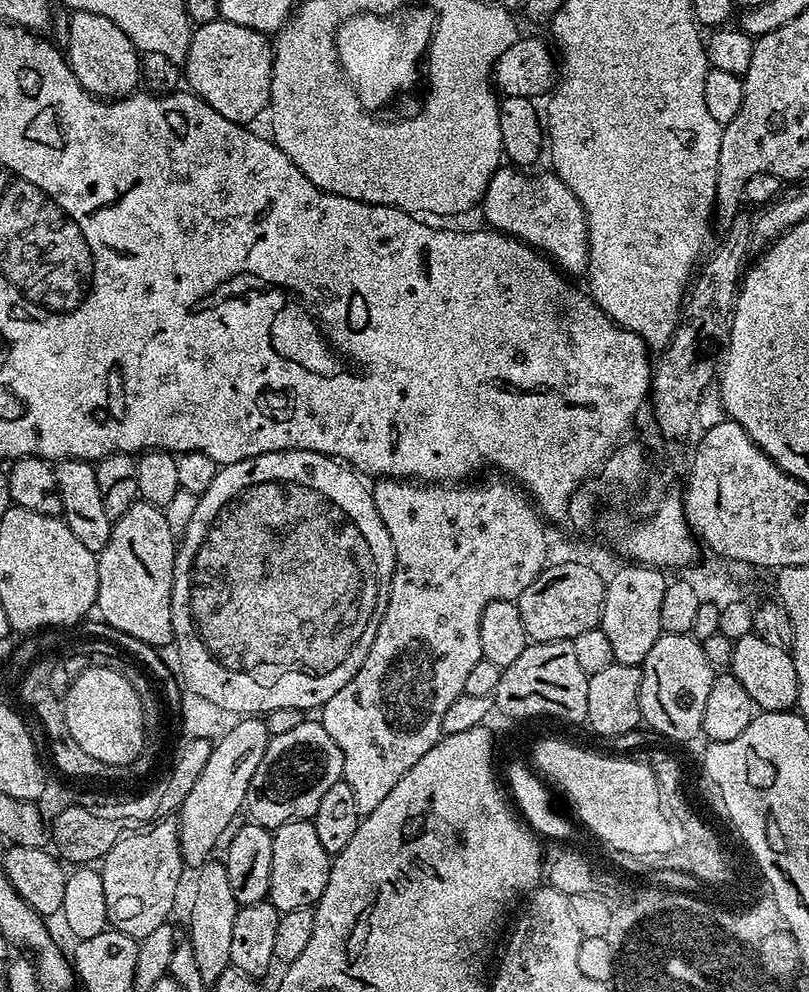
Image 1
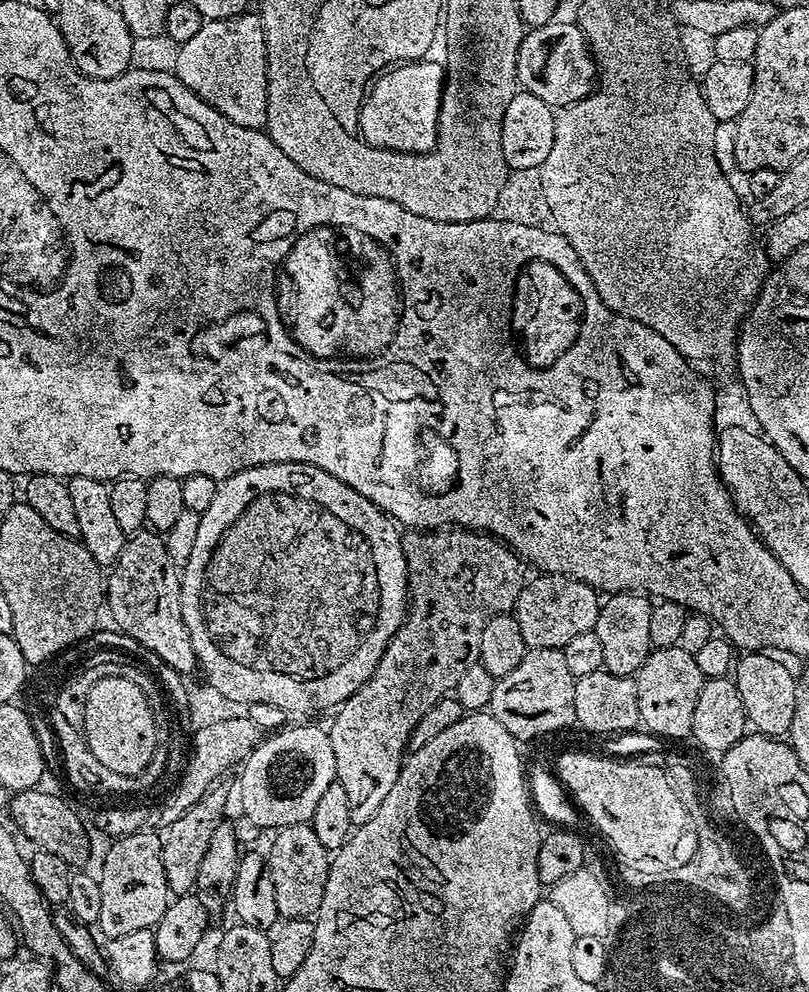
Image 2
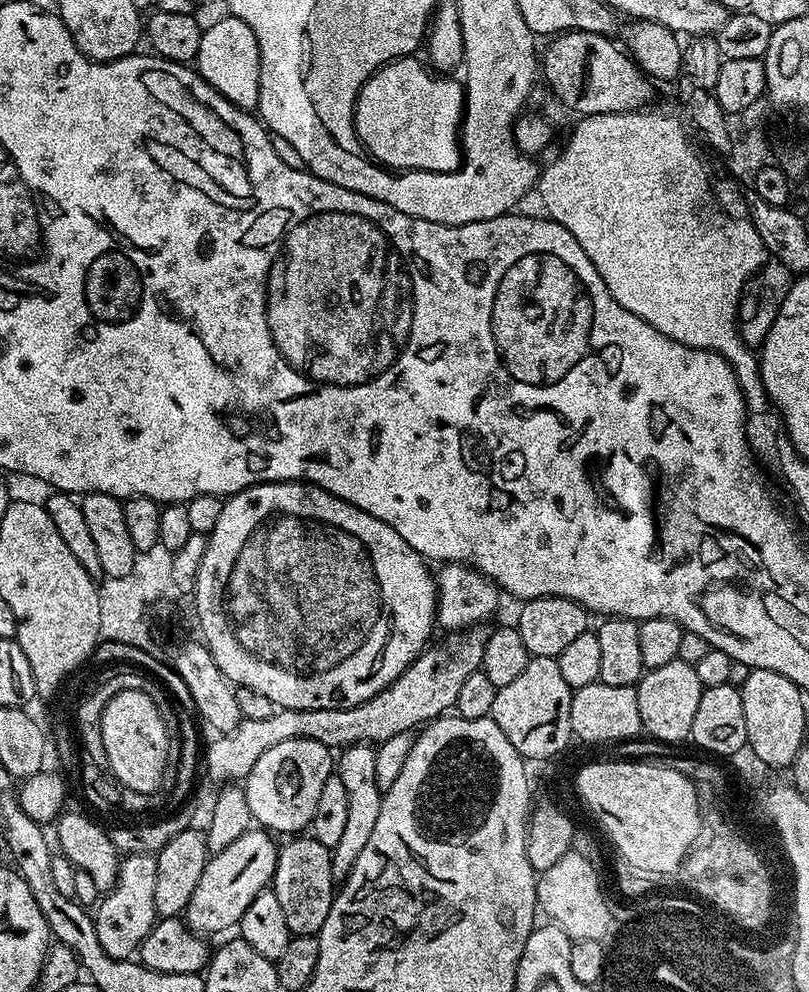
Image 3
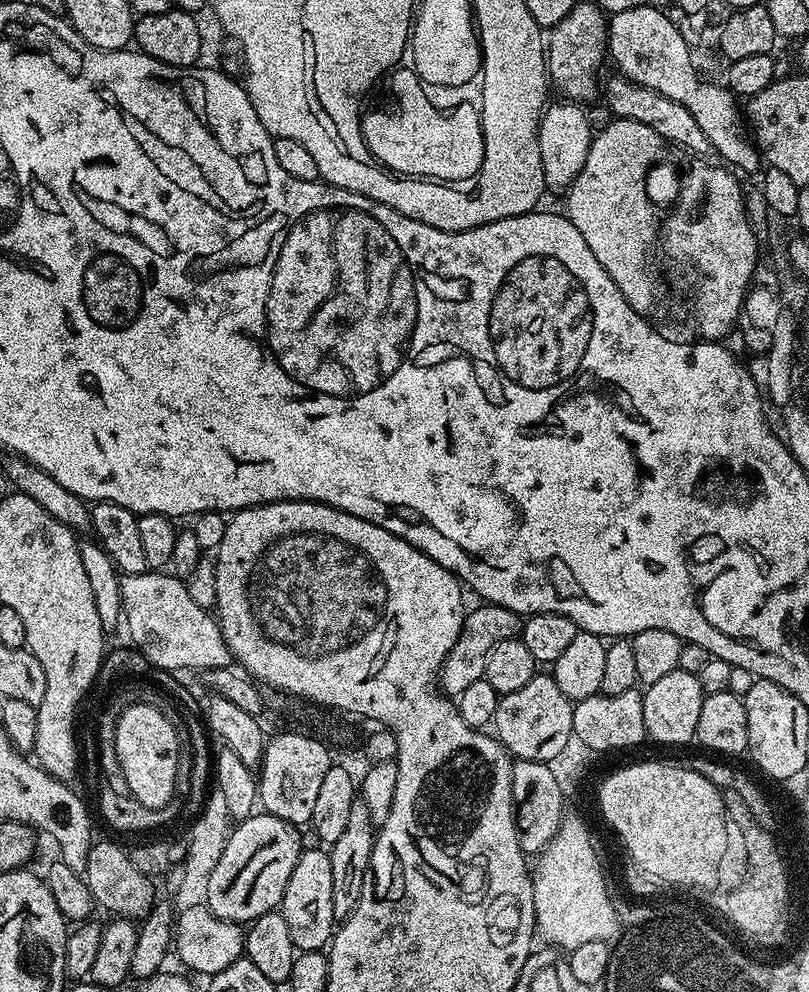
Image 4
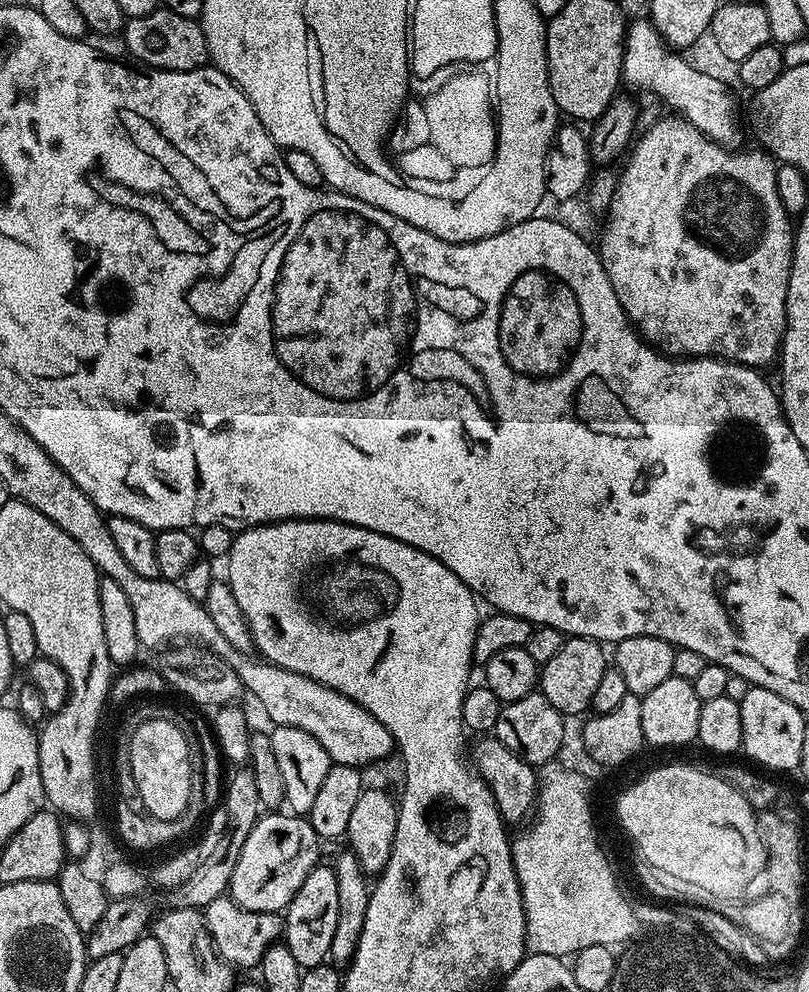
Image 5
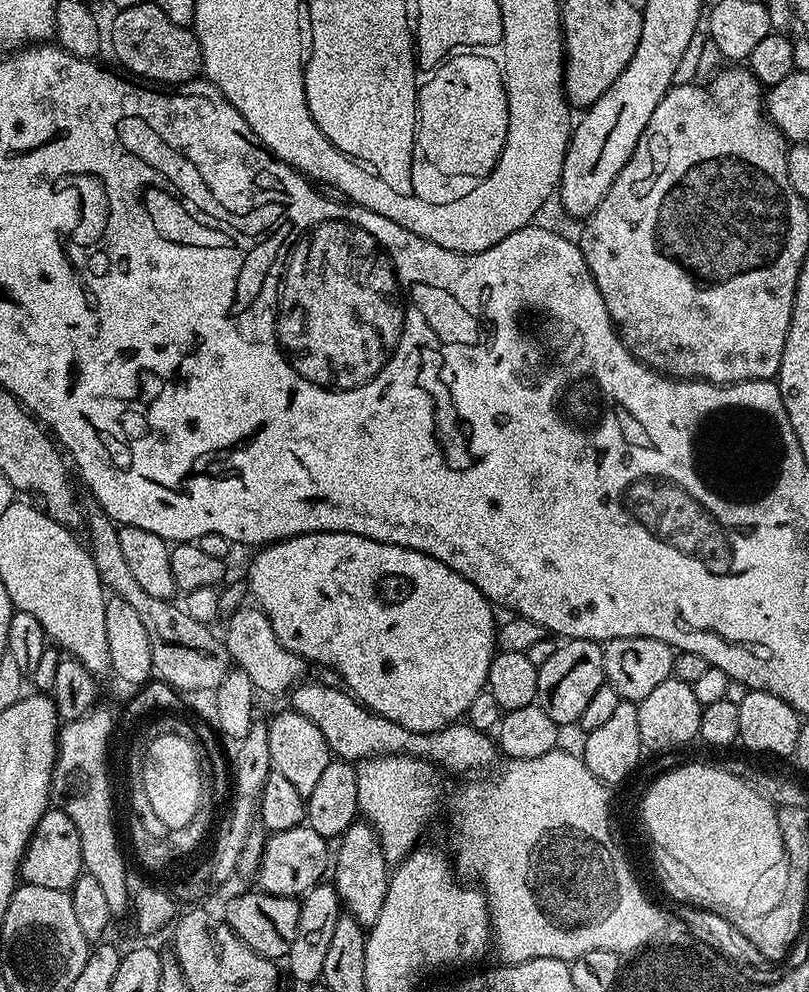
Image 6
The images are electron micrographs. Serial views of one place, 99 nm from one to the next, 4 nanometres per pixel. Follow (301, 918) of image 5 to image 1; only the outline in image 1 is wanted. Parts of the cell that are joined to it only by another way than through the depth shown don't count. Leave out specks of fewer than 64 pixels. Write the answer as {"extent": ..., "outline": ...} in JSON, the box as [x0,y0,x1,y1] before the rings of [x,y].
{"extent":[268,820,332,913],"outline":[[[311,820],[286,822],[272,832],[272,845],[274,855],[270,861],[268,900],[280,913],[315,909],[326,890],[328,872],[332,868],[330,853],[322,846],[318,830],[314,830]]]}

